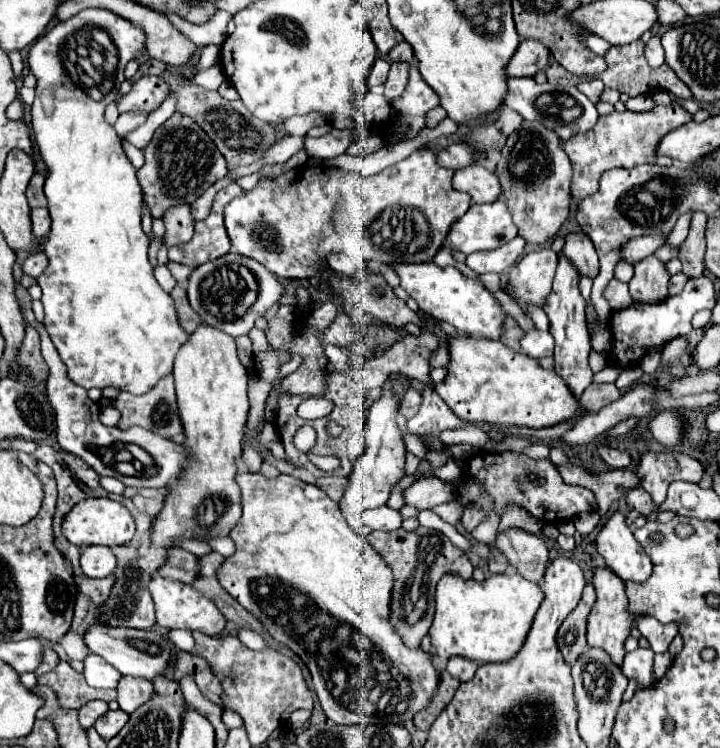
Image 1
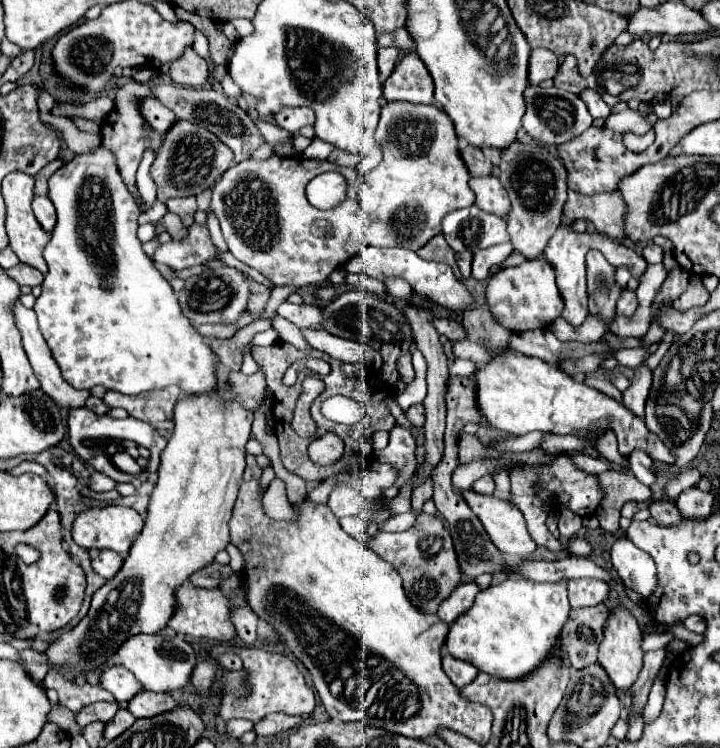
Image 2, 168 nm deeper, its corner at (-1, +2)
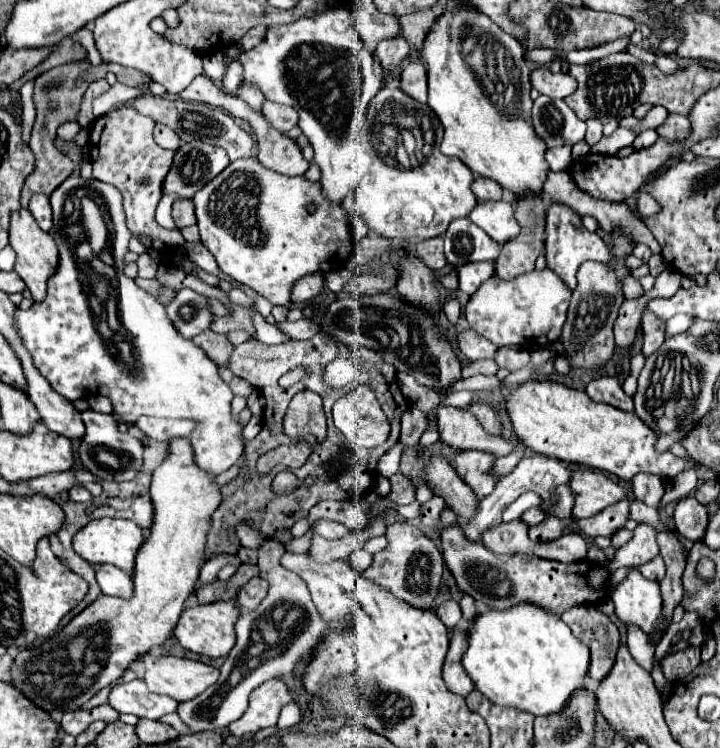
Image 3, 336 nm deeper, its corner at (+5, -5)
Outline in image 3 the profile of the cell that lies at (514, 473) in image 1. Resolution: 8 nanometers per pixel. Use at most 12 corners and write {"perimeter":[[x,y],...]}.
{"perimeter":[[589,469],[571,471],[575,505],[585,519],[625,499],[625,489]]}

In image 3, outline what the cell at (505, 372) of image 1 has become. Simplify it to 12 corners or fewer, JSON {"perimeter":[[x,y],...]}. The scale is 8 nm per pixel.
{"perimeter":[[529,379],[505,407],[541,455],[669,481],[687,467],[655,451],[635,413]]}

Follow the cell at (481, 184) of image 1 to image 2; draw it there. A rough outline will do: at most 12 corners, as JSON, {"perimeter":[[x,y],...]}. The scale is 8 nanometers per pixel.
{"perimeter":[[495,176],[471,178],[481,210],[507,218],[507,190]]}

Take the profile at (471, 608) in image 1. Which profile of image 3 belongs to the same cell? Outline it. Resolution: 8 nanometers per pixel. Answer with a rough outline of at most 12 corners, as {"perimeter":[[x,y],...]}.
{"perimeter":[[535,603],[473,619],[463,669],[493,703],[559,713],[589,649]]}

